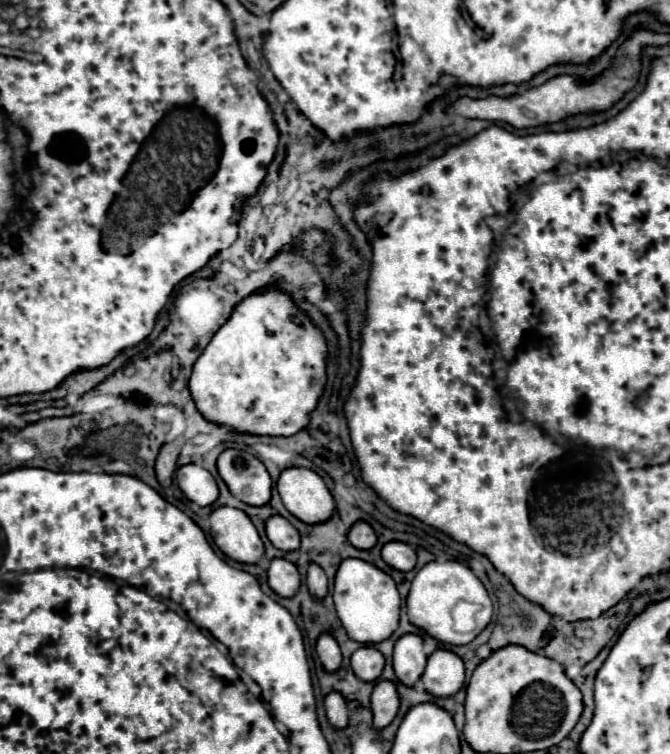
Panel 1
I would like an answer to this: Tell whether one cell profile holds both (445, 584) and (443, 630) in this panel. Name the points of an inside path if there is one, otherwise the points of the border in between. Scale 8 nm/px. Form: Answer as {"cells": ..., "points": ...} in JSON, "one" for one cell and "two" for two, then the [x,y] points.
{"cells":"one","points":[[441,607]]}

